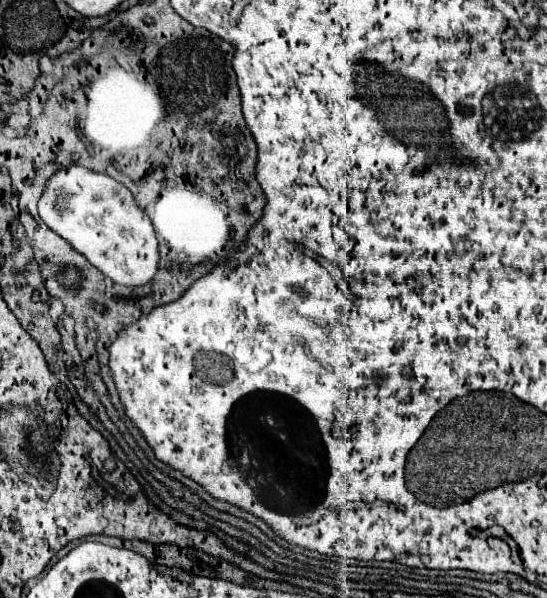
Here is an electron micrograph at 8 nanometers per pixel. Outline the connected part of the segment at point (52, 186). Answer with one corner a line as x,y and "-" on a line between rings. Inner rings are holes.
83,166
59,170
39,200
39,216
117,284
143,286
157,272
159,252
149,216
135,204
131,192
107,174

